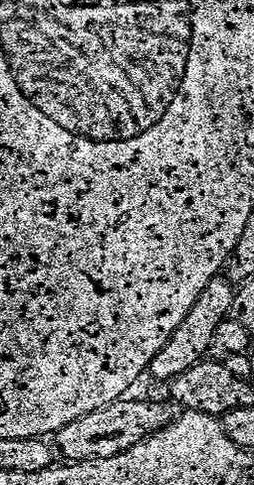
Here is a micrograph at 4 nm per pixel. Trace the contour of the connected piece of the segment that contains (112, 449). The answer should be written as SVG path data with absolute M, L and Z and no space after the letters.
M124 399L99 409L96 413L85 415L73 423L69 423L61 432L54 434L53 441L57 446L60 458L69 455L69 463L84 461L108 461L127 453L135 445L171 428L177 420L174 404L166 405L163 401L131 401Z

